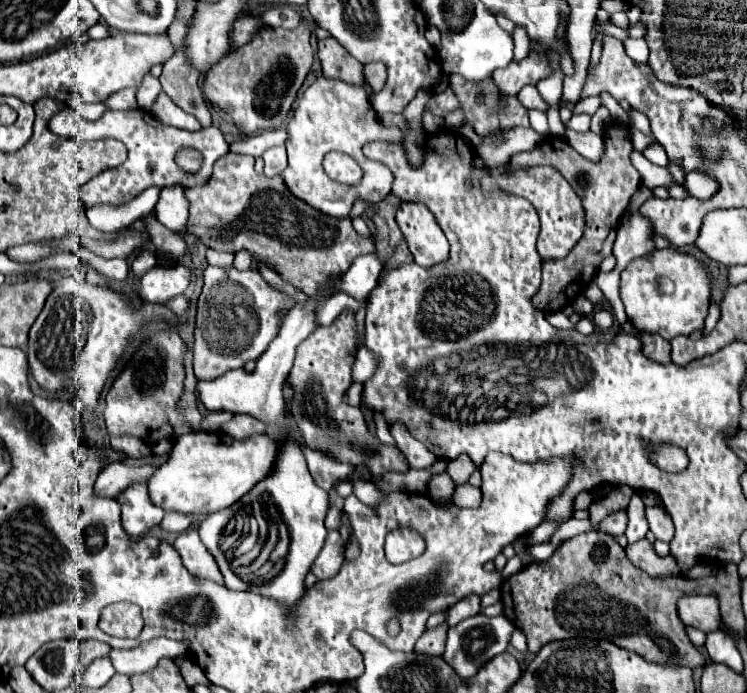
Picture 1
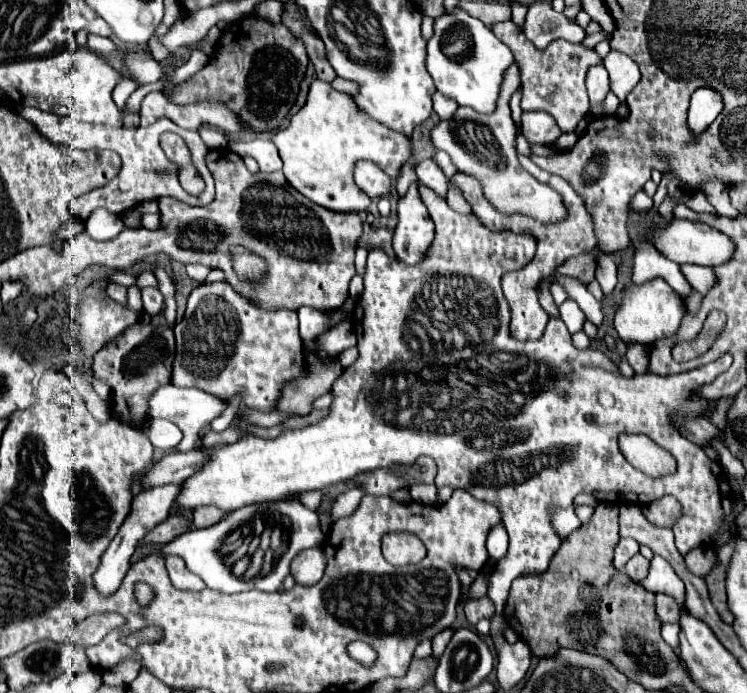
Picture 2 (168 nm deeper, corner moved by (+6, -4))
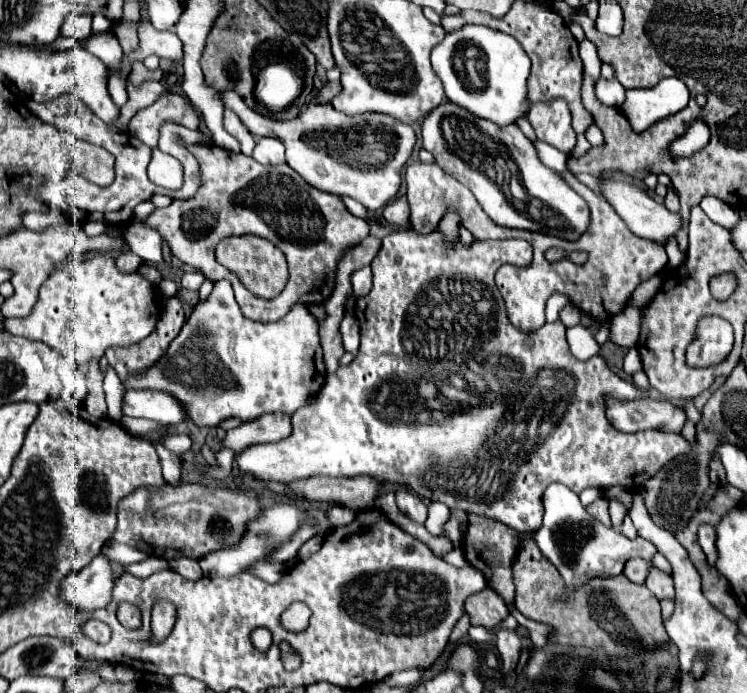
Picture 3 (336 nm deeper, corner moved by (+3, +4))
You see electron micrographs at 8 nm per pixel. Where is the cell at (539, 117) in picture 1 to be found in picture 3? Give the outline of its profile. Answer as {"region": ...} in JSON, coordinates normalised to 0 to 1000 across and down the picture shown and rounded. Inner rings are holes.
{"region":[[[756,143],[714,149],[705,172],[716,186],[722,203],[730,203],[748,218],[764,224],[772,206],[772,192],[764,183],[764,160]]]}

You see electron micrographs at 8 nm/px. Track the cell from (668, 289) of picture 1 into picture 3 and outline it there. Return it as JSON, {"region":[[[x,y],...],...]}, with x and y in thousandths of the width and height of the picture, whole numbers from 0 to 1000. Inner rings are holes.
{"region":[[[837,446],[831,455],[821,457],[815,466],[815,489],[837,504],[850,501],[853,486],[855,486],[855,472],[858,472],[858,446]]]}

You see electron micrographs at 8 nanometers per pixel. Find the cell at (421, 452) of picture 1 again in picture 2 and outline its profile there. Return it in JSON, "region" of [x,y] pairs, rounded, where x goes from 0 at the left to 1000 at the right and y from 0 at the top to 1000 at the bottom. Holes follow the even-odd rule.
{"region":[[[557,697],[552,706],[549,706],[549,717],[560,726],[568,726],[568,729],[578,729],[584,723],[584,703],[581,700],[570,700],[570,697]]]}

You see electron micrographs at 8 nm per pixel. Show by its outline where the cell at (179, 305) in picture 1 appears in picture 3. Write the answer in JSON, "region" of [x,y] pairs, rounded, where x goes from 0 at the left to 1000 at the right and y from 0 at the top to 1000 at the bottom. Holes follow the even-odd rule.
{"region":[[[127,365],[119,374],[92,371],[82,385],[71,388],[66,403],[52,414],[52,429],[41,455],[31,460],[7,460],[4,469],[15,483],[55,492],[76,509],[95,515],[116,535],[116,524],[122,518],[135,518],[141,504],[178,498],[202,483],[213,455],[216,437],[205,408],[183,391],[159,391],[146,365]],[[170,411],[175,417],[173,431],[183,431],[181,440],[167,434]]]}

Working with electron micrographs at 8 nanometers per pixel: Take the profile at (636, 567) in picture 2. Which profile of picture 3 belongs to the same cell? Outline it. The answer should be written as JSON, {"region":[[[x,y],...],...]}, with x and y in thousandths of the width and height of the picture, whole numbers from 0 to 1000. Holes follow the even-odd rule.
{"region":[[[845,807],[845,810],[837,812],[837,821],[834,821],[834,830],[842,838],[853,841],[853,844],[861,844],[863,841],[866,827],[869,827],[869,812],[861,810],[861,807]]]}

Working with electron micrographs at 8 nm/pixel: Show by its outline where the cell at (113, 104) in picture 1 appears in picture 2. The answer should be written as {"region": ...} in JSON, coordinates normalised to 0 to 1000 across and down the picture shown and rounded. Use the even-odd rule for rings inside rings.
{"region":[[[166,111],[166,114],[155,123],[155,128],[153,128],[150,134],[153,149],[163,157],[166,149],[169,149],[169,143],[171,143],[179,131],[182,131],[182,120],[179,120],[174,111]]]}

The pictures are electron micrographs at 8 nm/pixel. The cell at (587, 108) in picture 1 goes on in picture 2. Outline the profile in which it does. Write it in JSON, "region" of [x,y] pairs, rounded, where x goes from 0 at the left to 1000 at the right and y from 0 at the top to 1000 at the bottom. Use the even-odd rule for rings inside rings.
{"region":[[[806,94],[790,97],[787,108],[784,108],[784,126],[787,126],[787,137],[790,137],[790,163],[795,163],[795,169],[801,169],[806,143],[811,143],[814,131],[817,131],[814,102]]]}

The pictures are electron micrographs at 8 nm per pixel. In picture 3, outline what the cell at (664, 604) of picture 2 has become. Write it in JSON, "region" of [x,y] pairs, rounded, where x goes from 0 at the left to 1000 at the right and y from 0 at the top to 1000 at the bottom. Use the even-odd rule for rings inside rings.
{"region":[[[880,818],[869,821],[863,844],[880,864],[901,864],[904,861],[901,835],[893,827],[888,827],[885,821],[880,821]]]}

